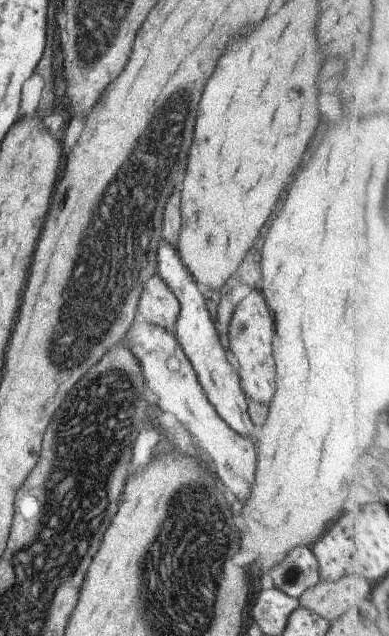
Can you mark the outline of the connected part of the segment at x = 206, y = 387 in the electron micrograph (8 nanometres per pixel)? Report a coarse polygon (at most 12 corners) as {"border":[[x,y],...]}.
{"border":[[172,244],[155,274],[177,299],[174,322],[205,398],[254,444],[236,369]]}

